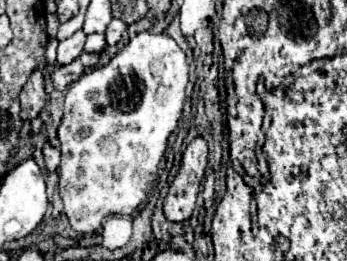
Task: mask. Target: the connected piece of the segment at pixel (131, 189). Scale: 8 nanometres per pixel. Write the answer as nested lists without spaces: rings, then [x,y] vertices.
[[[140,32],[134,38],[130,38],[130,42],[122,48],[122,52],[118,52],[106,66],[102,68],[94,68],[86,74],[82,74],[68,90],[66,94],[66,102],[64,102],[64,116],[62,122],[58,126],[58,140],[60,140],[60,152],[62,152],[62,162],[58,166],[58,176],[60,176],[60,198],[64,202],[64,212],[70,220],[70,226],[80,232],[80,234],[96,234],[102,226],[102,220],[108,216],[116,216],[116,214],[134,214],[136,208],[144,202],[144,198],[148,196],[148,192],[152,190],[152,184],[156,180],[156,172],[158,172],[158,164],[166,152],[168,146],[168,138],[170,134],[176,130],[178,120],[182,116],[182,108],[186,100],[186,84],[188,84],[188,62],[184,52],[180,50],[180,46],[168,36],[168,34],[150,34],[150,32]]]

